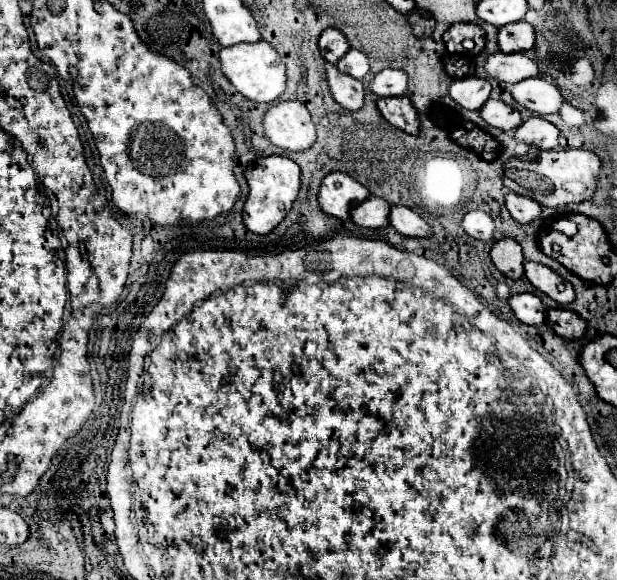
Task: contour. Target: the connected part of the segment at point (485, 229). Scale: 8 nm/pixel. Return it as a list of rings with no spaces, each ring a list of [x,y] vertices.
[[[474,210],[474,212],[468,212],[464,214],[464,220],[462,220],[462,228],[468,236],[476,238],[476,240],[490,240],[492,234],[494,234],[494,220],[490,214],[482,212],[482,210]]]

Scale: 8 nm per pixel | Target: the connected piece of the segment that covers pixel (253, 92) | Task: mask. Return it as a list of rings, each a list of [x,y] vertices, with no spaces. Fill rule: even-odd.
[[[268,42],[256,44],[240,44],[232,48],[222,48],[220,54],[220,70],[232,82],[232,86],[252,102],[274,102],[286,88],[286,66],[276,54],[276,50]]]

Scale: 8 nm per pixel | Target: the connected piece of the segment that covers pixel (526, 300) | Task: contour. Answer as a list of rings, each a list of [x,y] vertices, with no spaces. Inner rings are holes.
[[[512,294],[508,298],[510,308],[514,316],[524,324],[544,324],[544,312],[542,300],[534,294]]]

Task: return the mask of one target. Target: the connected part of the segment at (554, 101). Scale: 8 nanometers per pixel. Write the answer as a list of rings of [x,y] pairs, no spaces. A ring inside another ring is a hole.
[[[538,76],[516,82],[510,88],[510,94],[516,104],[528,108],[534,114],[556,114],[558,106],[564,102],[554,82],[548,82]]]

